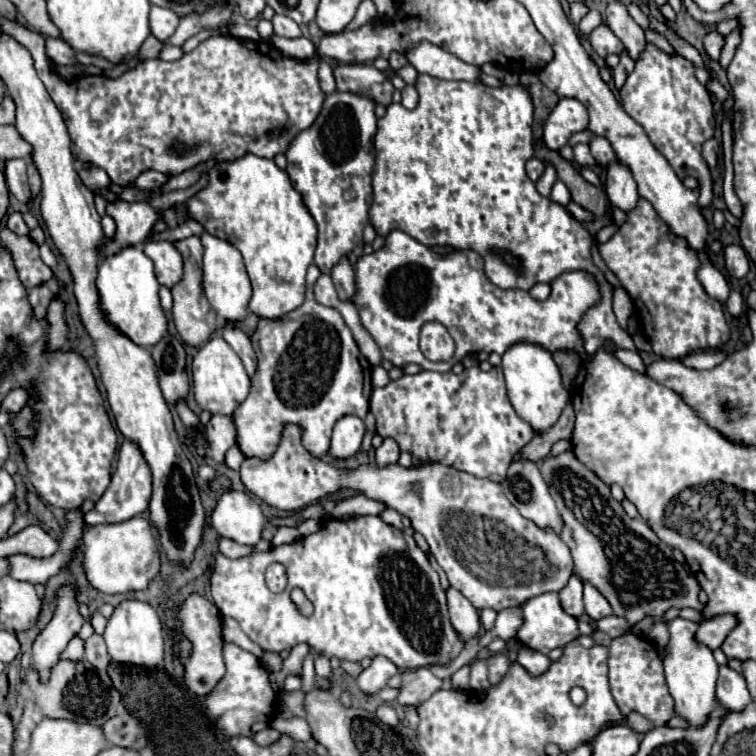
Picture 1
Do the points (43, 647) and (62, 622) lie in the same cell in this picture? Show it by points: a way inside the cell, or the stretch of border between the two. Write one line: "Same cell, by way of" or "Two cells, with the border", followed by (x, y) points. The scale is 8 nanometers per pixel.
Same cell, by way of (56, 636)

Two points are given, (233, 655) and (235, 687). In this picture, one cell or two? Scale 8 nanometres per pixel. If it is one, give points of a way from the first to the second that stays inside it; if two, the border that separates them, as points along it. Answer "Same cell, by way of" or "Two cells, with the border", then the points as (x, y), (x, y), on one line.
Same cell, by way of (236, 665)

